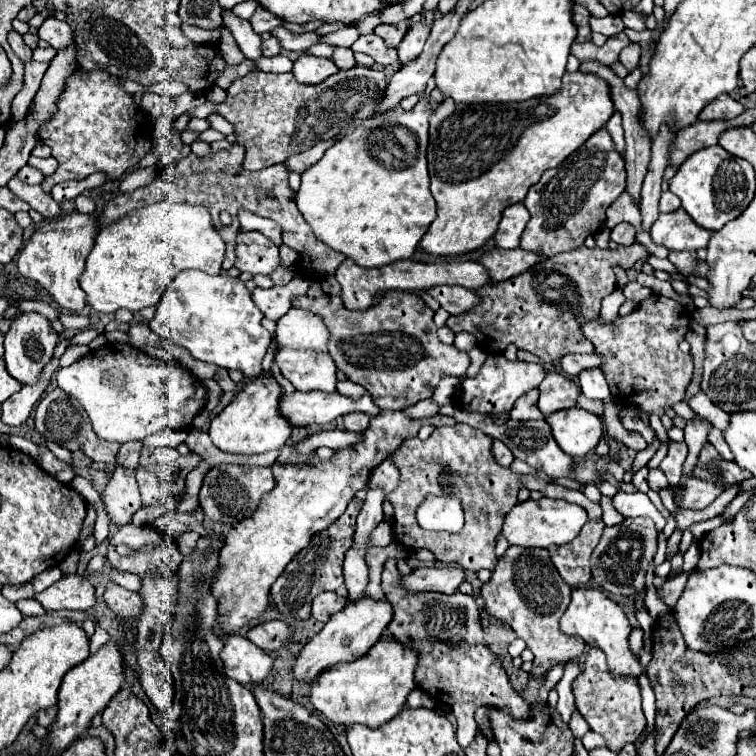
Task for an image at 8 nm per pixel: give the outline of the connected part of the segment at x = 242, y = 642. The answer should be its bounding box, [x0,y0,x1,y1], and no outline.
[221,635,273,685]

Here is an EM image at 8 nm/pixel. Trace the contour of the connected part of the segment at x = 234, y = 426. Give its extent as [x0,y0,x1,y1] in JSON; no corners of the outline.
[209,373,293,453]

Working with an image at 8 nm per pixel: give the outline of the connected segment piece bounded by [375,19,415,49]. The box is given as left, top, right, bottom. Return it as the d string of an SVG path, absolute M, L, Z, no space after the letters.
M415 19L409 21L401 21L395 25L377 25L375 27L375 35L379 35L389 47L397 49L397 45L401 43L401 37L405 37L405 29L409 29L409 25L413 25Z

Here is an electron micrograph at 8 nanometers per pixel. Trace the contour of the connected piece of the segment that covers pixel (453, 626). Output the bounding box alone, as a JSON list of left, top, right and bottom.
[381,559,531,747]

